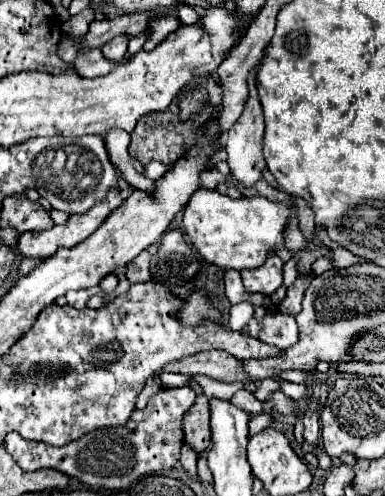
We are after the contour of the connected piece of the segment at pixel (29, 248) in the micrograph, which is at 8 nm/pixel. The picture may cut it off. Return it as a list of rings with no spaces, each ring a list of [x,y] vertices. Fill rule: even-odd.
[[[110,188],[108,194],[104,196],[104,200],[96,202],[96,204],[94,204],[88,212],[84,212],[84,214],[70,214],[70,218],[68,218],[66,224],[62,224],[62,226],[52,226],[52,228],[42,230],[42,232],[24,232],[24,234],[20,234],[20,240],[18,240],[18,246],[16,246],[16,248],[18,248],[18,252],[20,252],[22,256],[26,256],[26,258],[50,258],[60,246],[64,246],[64,248],[76,246],[76,244],[80,244],[82,240],[86,240],[90,234],[94,234],[94,232],[98,230],[98,226],[100,226],[118,206],[122,206],[122,202],[124,202],[122,192],[120,192],[118,188]]]

